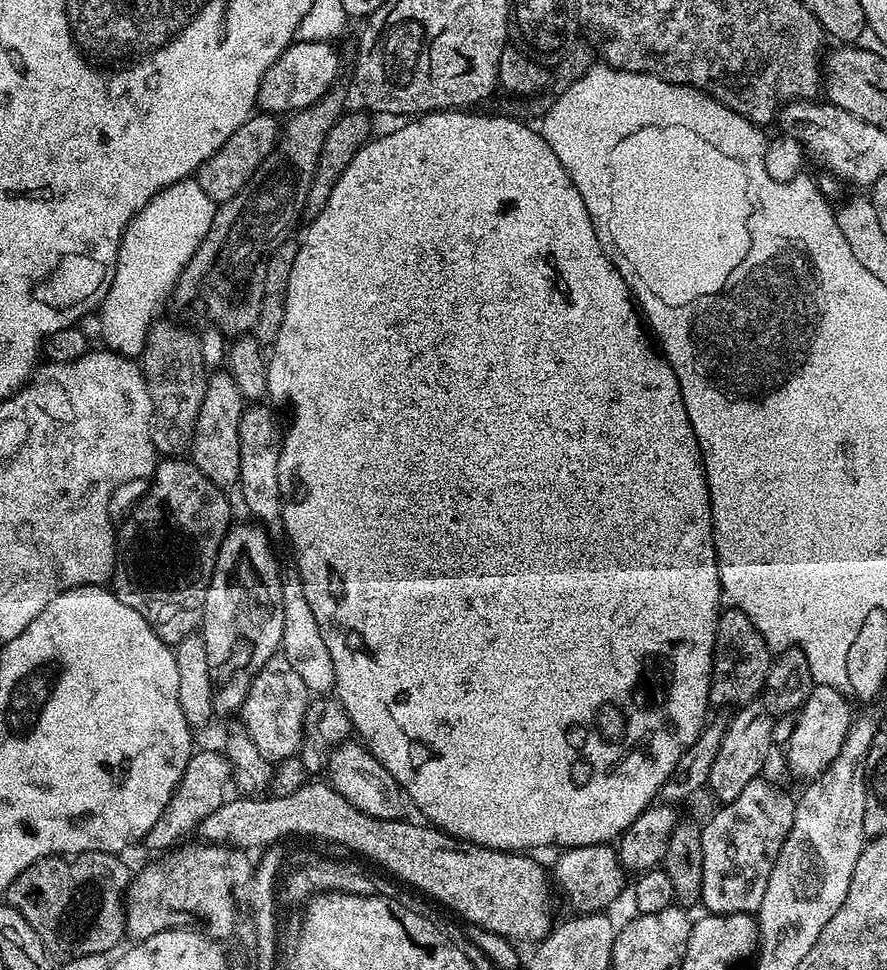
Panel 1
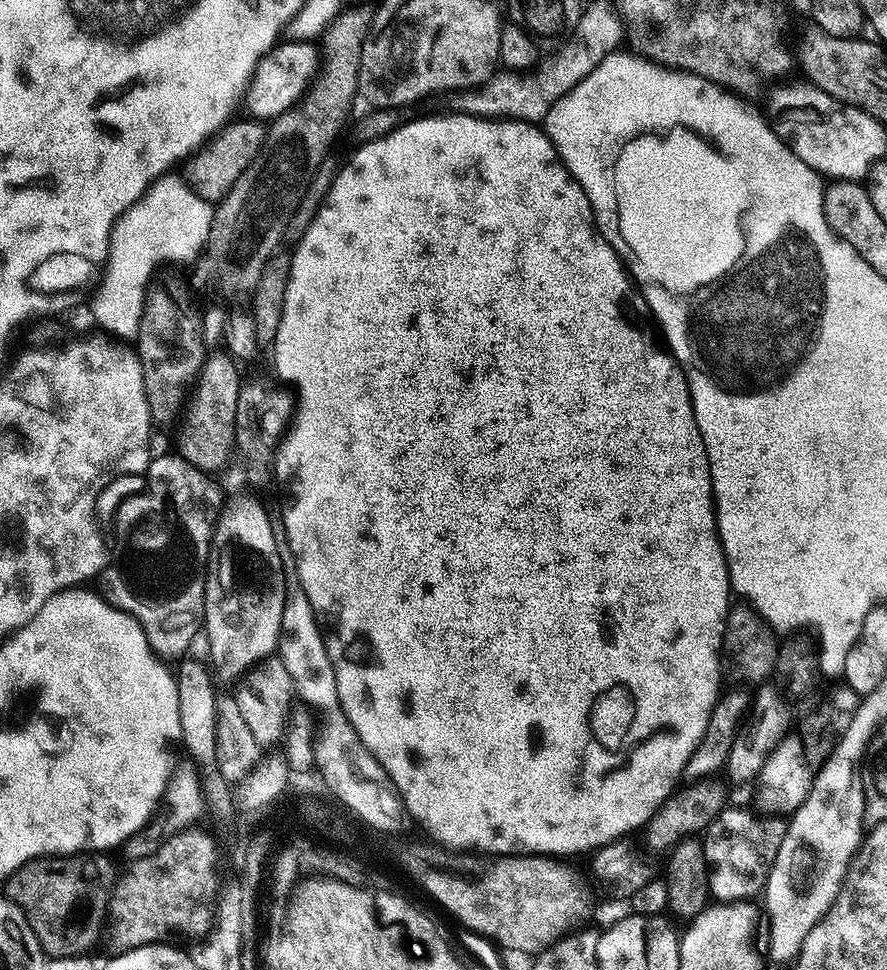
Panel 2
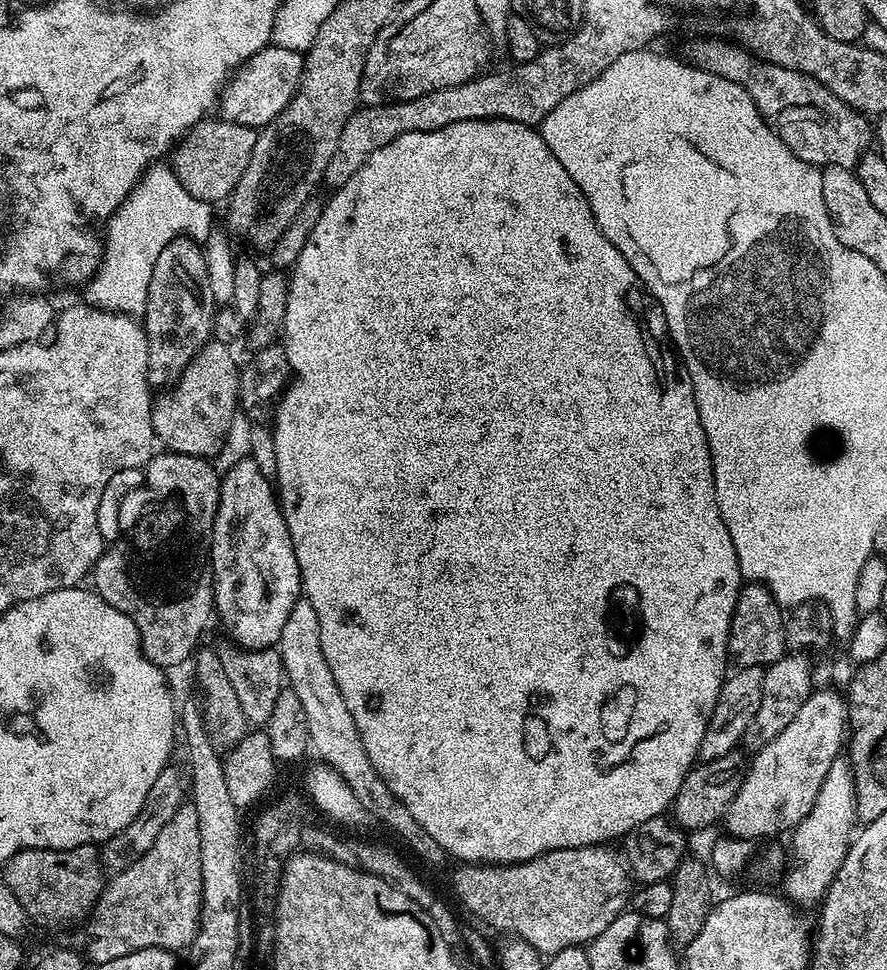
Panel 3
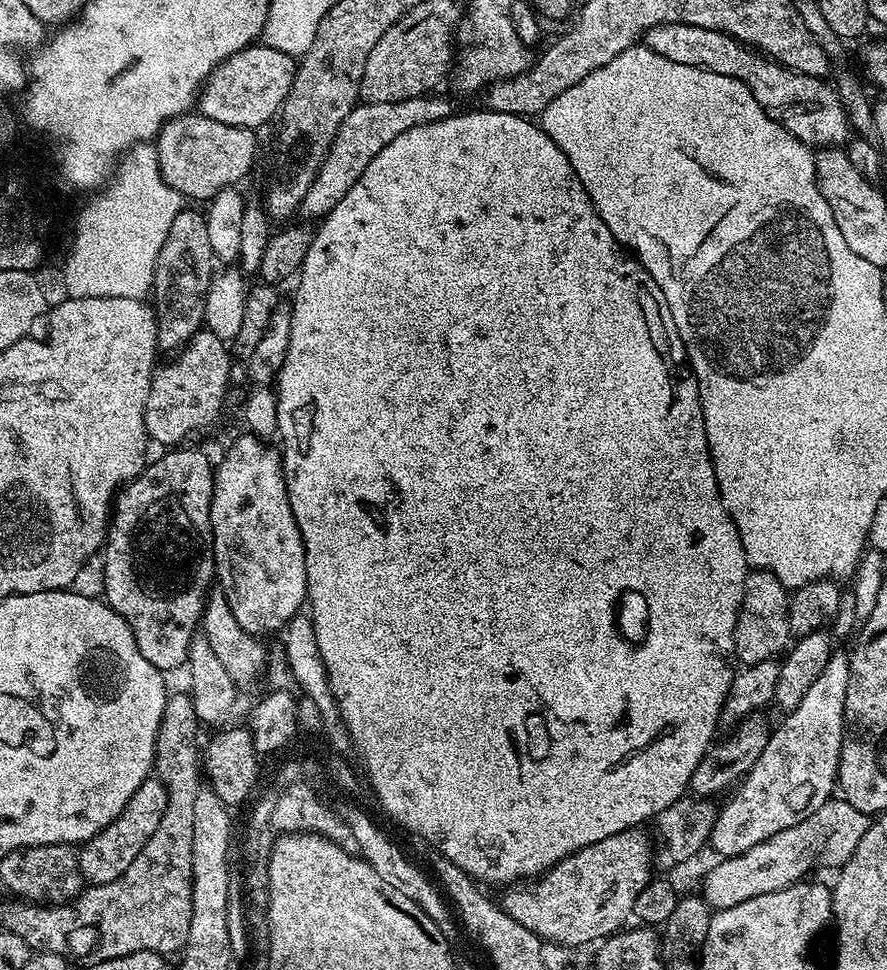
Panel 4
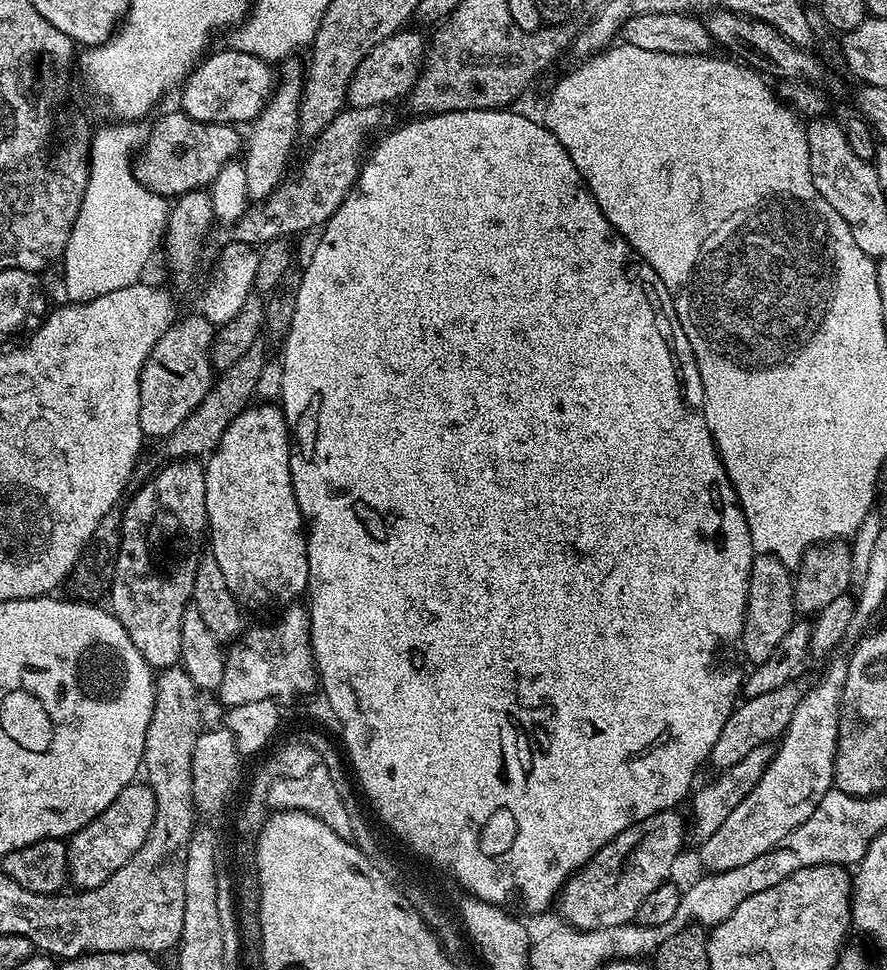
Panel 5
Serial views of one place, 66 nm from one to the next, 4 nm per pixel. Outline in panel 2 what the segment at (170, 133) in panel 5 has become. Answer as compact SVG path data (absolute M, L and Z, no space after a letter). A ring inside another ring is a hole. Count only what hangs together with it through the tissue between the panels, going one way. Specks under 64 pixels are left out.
M236 118L225 124L215 136L205 140L183 161L183 178L194 194L198 194L198 198L219 202L260 152L260 147L264 144L265 125L251 118L243 119Z

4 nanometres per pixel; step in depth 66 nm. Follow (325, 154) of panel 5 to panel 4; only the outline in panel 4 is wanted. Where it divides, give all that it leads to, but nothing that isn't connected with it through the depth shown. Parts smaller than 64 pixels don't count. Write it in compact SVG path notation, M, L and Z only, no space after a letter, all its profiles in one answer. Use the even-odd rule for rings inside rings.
M425 94L418 98L406 98L402 102L363 102L357 103L350 114L346 114L346 119L342 121L342 126L338 126L338 132L334 134L334 140L322 162L314 182L310 182L310 190L306 190L306 198L302 198L298 212L302 217L316 216L323 218L327 216L342 198L354 186L358 178L362 178L362 170L382 154L382 150L398 134L406 134L406 130L414 130L414 126L426 126L430 122L438 122L453 115L454 108L444 96L438 94Z

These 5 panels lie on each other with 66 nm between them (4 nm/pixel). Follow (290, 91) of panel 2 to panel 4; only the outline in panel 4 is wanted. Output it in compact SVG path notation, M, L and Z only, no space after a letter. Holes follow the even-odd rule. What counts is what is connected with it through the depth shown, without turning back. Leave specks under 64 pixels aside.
M262 42L250 44L230 54L228 60L222 61L209 74L198 93L199 115L214 118L214 122L226 122L226 126L260 130L283 108L297 67L297 61L282 54L282 50L274 50Z

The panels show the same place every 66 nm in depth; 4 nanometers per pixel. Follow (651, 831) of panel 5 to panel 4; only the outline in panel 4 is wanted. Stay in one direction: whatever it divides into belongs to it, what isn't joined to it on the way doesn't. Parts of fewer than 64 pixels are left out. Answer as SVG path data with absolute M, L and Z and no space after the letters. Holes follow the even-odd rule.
M637 826L622 830L610 838L602 838L602 842L594 842L562 858L547 872L527 882L505 887L502 901L504 912L512 916L514 922L522 922L522 926L536 936L545 941L565 944L568 948L576 948L579 944L595 945L612 933L621 931L633 919L632 911L638 894L642 894L644 887L654 878L654 840L644 831L643 827Z

